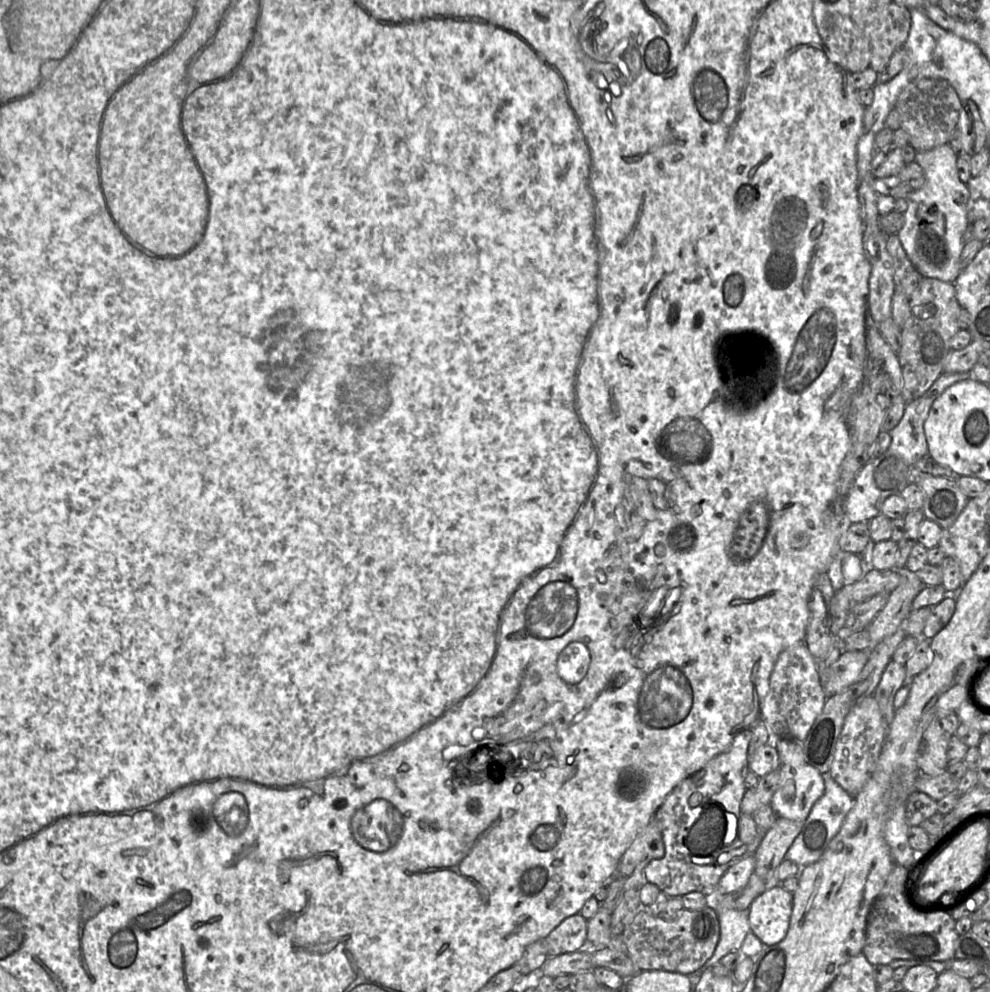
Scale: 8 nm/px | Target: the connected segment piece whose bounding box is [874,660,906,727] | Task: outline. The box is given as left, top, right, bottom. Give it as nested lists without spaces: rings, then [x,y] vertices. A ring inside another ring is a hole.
[[[891,660],[880,678],[874,697],[878,702],[885,725],[888,727],[894,719],[894,698],[897,691],[902,687],[906,677],[906,669],[894,660]]]

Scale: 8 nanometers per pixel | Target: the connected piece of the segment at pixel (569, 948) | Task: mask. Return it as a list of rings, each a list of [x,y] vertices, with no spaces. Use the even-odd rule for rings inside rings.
[[[580,914],[567,917],[543,941],[548,957],[584,949],[587,943],[587,920]]]

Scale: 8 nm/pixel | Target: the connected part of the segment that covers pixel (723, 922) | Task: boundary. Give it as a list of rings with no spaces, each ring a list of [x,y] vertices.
[[[715,910],[720,923],[720,939],[711,958],[703,969],[711,968],[731,951],[740,949],[746,935],[751,931],[747,910]]]

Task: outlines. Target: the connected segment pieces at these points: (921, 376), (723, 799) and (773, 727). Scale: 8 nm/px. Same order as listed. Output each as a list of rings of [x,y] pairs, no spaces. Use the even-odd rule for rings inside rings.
[[[923,278],[909,297],[910,317],[901,327],[901,347],[897,353],[907,403],[921,397],[943,373],[945,359],[952,351],[950,341],[960,330],[958,317],[962,308],[956,298],[954,283]]]
[[[751,730],[740,731],[733,739],[729,749],[713,759],[698,772],[682,780],[667,795],[654,814],[658,822],[665,853],[661,858],[651,860],[644,869],[647,882],[655,884],[660,891],[670,897],[681,897],[697,891],[705,896],[716,896],[721,877],[732,866],[730,863],[718,864],[717,857],[738,840],[738,822],[741,813],[740,805],[745,794],[744,778],[748,768],[748,745]]]
[[[800,641],[779,654],[771,672],[768,692],[761,702],[760,719],[767,725],[772,738],[803,742],[822,712],[826,699],[816,660],[805,642]]]

